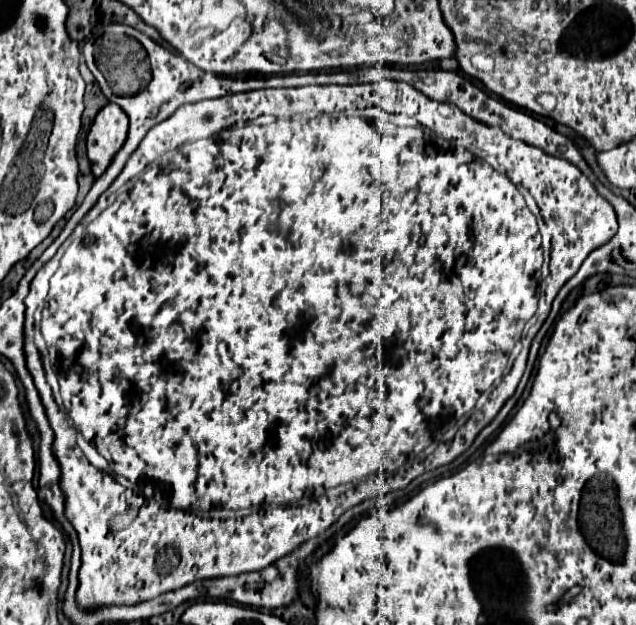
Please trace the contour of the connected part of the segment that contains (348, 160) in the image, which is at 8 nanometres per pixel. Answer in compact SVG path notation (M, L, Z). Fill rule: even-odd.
M384 80L384 82L376 82L376 84L356 84L356 86L302 86L302 88L266 88L266 90L252 90L252 92L240 92L240 94L230 94L230 96L222 96L222 98L214 98L214 100L202 100L202 102L196 102L196 104L184 104L184 106L180 106L180 108L178 108L178 110L176 110L176 112L174 112L174 114L172 114L172 116L170 116L170 118L166 118L166 120L164 120L164 122L160 122L160 124L158 124L158 126L156 126L156 128L152 128L152 130L150 130L150 132L148 132L148 136L146 136L146 138L144 138L144 140L142 140L142 142L140 142L140 146L138 146L138 148L136 148L136 152L134 152L134 154L132 154L132 156L130 156L130 158L128 158L128 162L126 162L126 166L124 166L124 170L122 170L122 172L120 172L120 176L118 176L118 178L116 178L116 180L114 180L114 182L112 182L112 186L110 186L110 188L108 188L108 190L106 190L106 192L104 192L104 194L102 194L102 196L100 196L100 200L98 200L98 201L97 201L97 202L96 202L96 204L95 204L95 205L94 205L94 206L93 206L93 207L92 207L92 208L91 208L91 209L90 209L90 212L88 212L88 213L87 213L87 214L86 214L86 216L84 216L84 220L82 220L82 222L80 222L80 224L78 224L78 226L76 226L76 230L74 230L74 234L72 234L72 236L70 236L70 242L72 242L72 244L70 244L70 246L68 246L68 250L66 250L66 252L64 252L64 256L62 256L62 258L60 258L60 266L58 266L58 270L56 270L56 274L54 274L54 264L44 264L44 266L42 266L42 268L40 268L40 270L38 270L38 274L36 274L36 276L34 276L34 280L32 280L32 284L30 284L30 294L28 294L28 296L26 296L26 364L28 364L28 370L30 370L30 374L32 374L32 378L34 378L34 384L36 384L36 388L38 388L38 392L40 392L40 398L42 398L42 404L44 404L44 408L46 408L46 414L48 414L48 418L50 418L50 426L52 426L52 430L54 430L54 436L56 436L56 438L54 438L54 452L56 452L56 454L58 454L58 462L60 462L60 466L62 466L62 490L66 490L66 516L68 516L68 518L70 518L70 522L72 522L72 526L74 526L74 528L76 528L76 532L78 532L78 538L80 538L80 546L82 546L82 566L80 566L80 574L78 574L78 578L80 578L80 586L78 586L78 606L82 606L82 608L92 608L92 606L106 606L106 604L126 604L126 606L128 606L128 604L134 604L134 602L144 602L144 600L150 600L150 598L156 598L156 596L160 596L160 594L164 594L164 592L170 592L170 590L176 590L176 588L180 588L180 586L186 586L186 584L192 584L192 582L194 582L194 580L204 580L204 578L220 578L220 576L236 576L236 574L242 574L242 572L252 572L252 570L262 570L262 568L264 568L264 566L270 566L270 562L276 562L276 560L278 560L278 558L282 558L282 556L286 556L286 554L288 554L288 552L292 552L292 550L294 550L294 548L296 548L296 546L298 546L298 544L302 544L302 542L304 542L304 540L310 540L310 538L314 538L314 536L318 536L318 534L322 534L322 532L324 532L324 530L326 530L326 528L328 528L328 526L330 526L330 524L334 524L334 522L336 522L336 520L338 520L338 518L340 518L340 516L342 516L342 514L344 514L344 512L346 512L346 510L348 510L348 508L352 508L352 506L354 506L354 504L360 504L360 502L364 502L364 500L366 500L366 498L376 498L376 496L378 496L378 494L380 494L380 490L382 490L382 494L388 494L388 492L392 492L392 490L400 490L400 488L404 488L404 486L408 486L408 484L410 484L410 482L412 482L412 480L414 480L414 478L416 478L416 476L420 476L420 474L424 474L424 472L426 472L426 464L428 464L428 470L434 470L434 468L438 468L438 466L444 466L444 464L450 464L450 462L452 462L452 460L454 460L454 458L456 458L456 456L460 456L460 454L462 454L462 452L466 452L466 450L468 450L468 448L470 448L470 444L472 444L472 442L474 442L474 438L476 438L476 436L478 436L478 434L480 434L480 430L482 430L482 428L484 428L484 426L488 426L488 422L490 422L490 420L492 420L492 418L494 418L494 416L496 416L496 412L498 412L498 410L500 410L500 408L502 408L502 406L504 406L504 402L506 402L506 400L508 400L508 398L510 398L510 396L512 396L512 394L514 394L514 390L516 390L516 386L518 386L518 382L520 382L520 378L522 378L522 374L524 374L524 368L526 368L526 364L527 364L527 359L528 359L528 354L529 354L529 350L530 350L530 346L531 346L531 343L532 343L532 340L533 340L533 339L534 339L534 337L535 337L535 335L536 335L536 334L537 334L537 332L538 332L538 331L539 331L539 329L540 329L540 328L541 328L541 326L542 326L542 324L543 324L543 323L544 323L544 322L536 322L536 323L535 323L535 325L533 325L533 326L532 326L532 327L531 327L531 328L530 328L530 329L529 329L529 331L528 331L528 333L527 333L527 335L526 335L526 336L525 336L525 337L523 337L523 338L522 338L522 345L523 345L523 348L522 348L522 351L521 351L521 353L520 353L520 354L519 354L519 355L518 355L518 357L517 357L517 358L516 358L516 360L514 360L514 363L513 363L513 365L512 365L512 370L510 370L510 372L508 372L508 374L506 374L506 376L504 376L504 378L502 378L502 382L500 382L500 384L498 384L498 386L496 386L496 388L494 388L494 390L492 390L492 394L490 394L490 396L488 396L488 402L486 402L486 404L484 404L484 406L482 406L482 408L480 408L480 410L476 410L476 412L472 412L472 414L470 414L470 416L468 416L468 420L466 420L466 422L464 422L464 424L462 424L462 426L460 426L460 428L458 428L458 432L456 432L456 434L458 434L458 438L452 438L452 440L450 440L450 442L444 442L444 444L438 444L438 448L436 448L436 450L434 450L434 452L432 452L432 454L430 454L430 456L426 456L426 458L418 458L418 456L420 456L420 454L422 454L422 450L424 450L424 448L428 448L428 446L430 446L430 444L432 444L432 436L434 436L434 432L436 432L436 428L438 428L438 426L442 426L442 420L446 420L446 424L448 424L448 422L450 422L450 420L456 420L456 416L458 416L458 420L460 420L460 418L462 418L462 416L464 416L464 414L468 414L468 412L470 412L470 410L472 410L472 408L474 408L474 406L476 406L476 402L478 402L478 398L480 398L480 394L482 394L482 392L486 392L486 390L488 390L488 388L490 388L490 386L492 386L492 384L494 384L494 380L498 380L498 378L500 378L500 376L502 376L502 372L504 372L504 368L506 368L506 362L508 362L508 354L510 354L510 350L512 350L512 348L514 348L514 344L516 344L516 342L518 342L518 340L520 340L520 332L522 332L522 328L524 328L524 324L526 324L526 322L528 322L528 320L530 320L530 294L534 294L534 298L538 298L538 297L539 297L539 300L538 300L538 306L537 306L537 310L536 310L536 312L535 312L535 313L534 313L534 315L533 315L533 316L532 316L532 318L533 318L533 317L534 317L534 316L535 316L535 315L536 315L536 314L547 314L547 317L548 317L548 315L549 315L549 313L550 313L550 311L551 311L551 307L552 307L552 302L553 302L553 300L554 300L554 299L555 299L555 298L556 298L556 294L558 294L558 290L560 290L560 288L562 288L562 286L564 286L564 282L566 282L566 280L570 280L570 278L572 278L572 276L574 276L574 274L576 274L576 272L578 272L578 266L580 266L580 264L582 264L582 262L584 262L584 258L586 258L586 256L588 256L588 254L590 254L590 252L592 252L592 250L594 250L594 248L598 248L598 246L602 246L602 244L606 244L606 242L608 242L608 240L610 240L610 238L612 238L612 236L614 236L614 234L616 234L616 230L618 230L618 222L616 222L616 212L614 212L614 208L612 208L612 204L610 204L610 202L608 202L608 200L604 200L604 198L602 198L602 196L600 196L600 194L598 194L598 190L596 190L596 188L594 188L594 186L592 186L592 182L590 182L590 180L588 180L588 178L586 178L586 176L584 176L584 174L582 174L582 172L580 172L580 170L578 170L578 168L576 168L576 166L574 166L574 164L570 164L570 162L568 162L568 160L562 160L562 158L556 158L556 156L550 156L550 154L546 154L546 152L542 152L542 150L540 150L540 148L536 148L536 146L530 146L530 144L526 144L526 142L520 142L520 140L512 140L512 138L510 138L510 136L506 136L506 134L504 134L504 132L502 132L502 130L500 130L500 128L496 128L496 126L486 126L486 124L482 124L482 122L478 122L478 120L474 120L474 118L470 118L470 116L468 116L468 114L464 114L464 112L462 112L462 110L458 110L458 108L454 108L454 110L452 110L452 116L442 116L442 114L440 114L440 112L438 112L438 102L436 102L436 100L430 100L430 98L428 98L428 96L424 96L424 94L422 94L422 92L418 92L418 90L414 90L414 88L412 88L412 86L410 86L410 84L406 84L406 82L394 82L394 80ZM44 296L46 296L46 300L44 300L44 310L42 310L42 336L44 336L44 340L46 340L46 344L48 344L48 352L50 352L50 362L52 362L52 366L54 366L54 369L53 369L53 368L52 368L52 367L51 367L51 365L49 365L49 364L48 364L48 365L44 365L44 368L45 368L45 372L46 372L46 374L44 374L44 368L42 368L42 358L40 358L40 352L38 352L38 348L36 348L36 346L34 346L34 310L36 310L36 308L38 308L38 304L40 304L40 302L42 302L42 298L44 298ZM540 303L541 303L541 304L546 304L546 308L547 308L547 307L548 307L548 308L547 308L547 312L546 312L546 310L545 310L545 311L543 311L543 310L542 310L542 308L540 308ZM58 382L60 382L60 394L62 394L62 400L64 400L64 406L66 406L66 412L68 412L68 416L70 416L70 420L72 420L72 422L74 422L74 428L76 428L76 430L78 430L78 432L80 432L80 434L82 434L82 436L84 436L84 440L86 440L86 441L87 441L87 442L88 442L88 443L89 443L89 444L90 444L90 445L91 445L91 446L93 446L93 447L94 447L94 448L95 448L95 450L96 450L96 451L97 451L97 452L98 452L98 453L99 453L99 454L102 454L102 456L104 456L104 458L106 458L106 460L108 460L108 464L110 464L110 468L111 468L111 472L114 472L114 474L116 474L116 475L118 475L118 476L116 476L116 478L120 478L120 484L122 484L122 486L126 486L126 488L136 488L136 486L138 486L138 492L140 492L140 494L136 494L136 492L132 492L132 490L126 490L126 488L122 488L122 486L120 486L120 484L118 484L118 482L116 482L116 480L114 480L114 478L112 478L112 476L110 476L110 474L108 474L108 472L102 472L102 470L98 470L98 468L94 468L94 466L92 466L92 464L90 464L90 462L88 462L88 460L86 460L86 456L84 456L84 454L82 454L82 450L80 450L80 448L78 448L78 444L76 444L76 430L74 430L74 428L72 428L72 426L70 426L70 424L68 424L68 422L66 422L66 418L64 418L64 414L62 414L62 412L60 412L60 409L59 409L59 407L58 407L58 406L56 406L56 402L54 402L54 398L52 398L52 394L50 394L50 386L51 386L51 388L52 388L52 391L53 391L53 393L54 393L54 394L55 394L55 395L57 395L57 394L58 394L58 393L59 393L59 384L58 384ZM130 508L136 508L136 518L134 518L134 520L132 520L132 522L130 522L130 524L128 524L128 526L124 526L124 528L120 528L120 530L112 530L112 528L110 528L110 520L112 520L112 518L114 518L114 516L118 516L118 514L124 514L124 512L126 512L126 510L130 510Z

